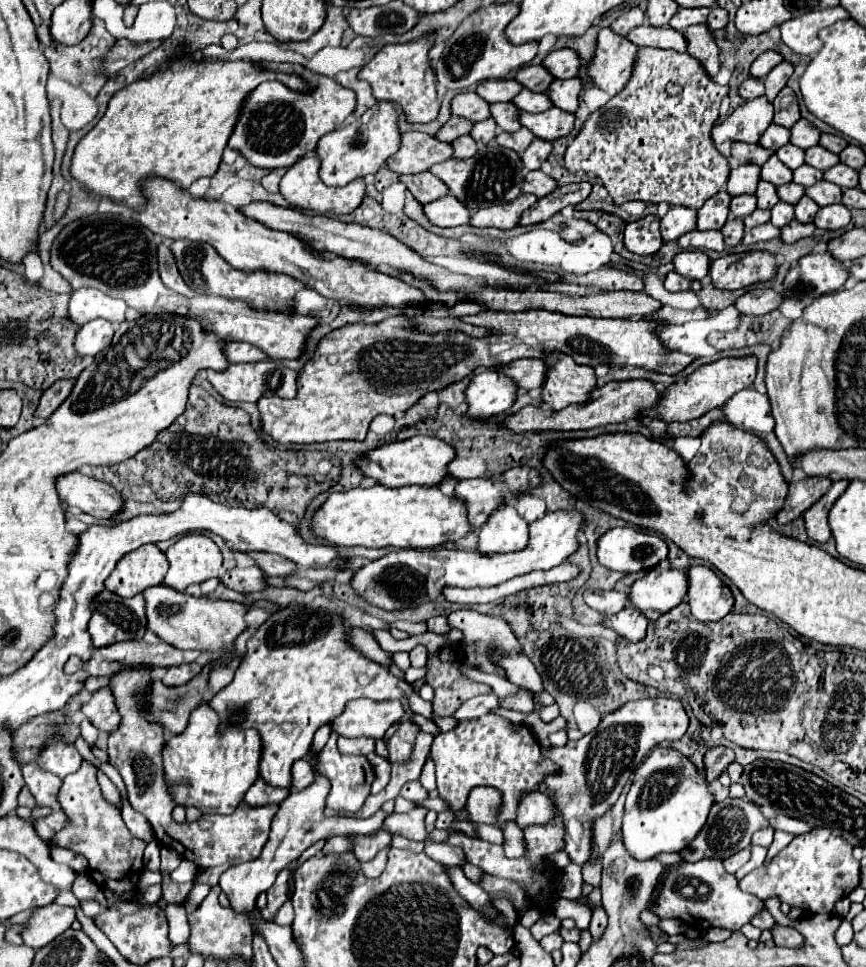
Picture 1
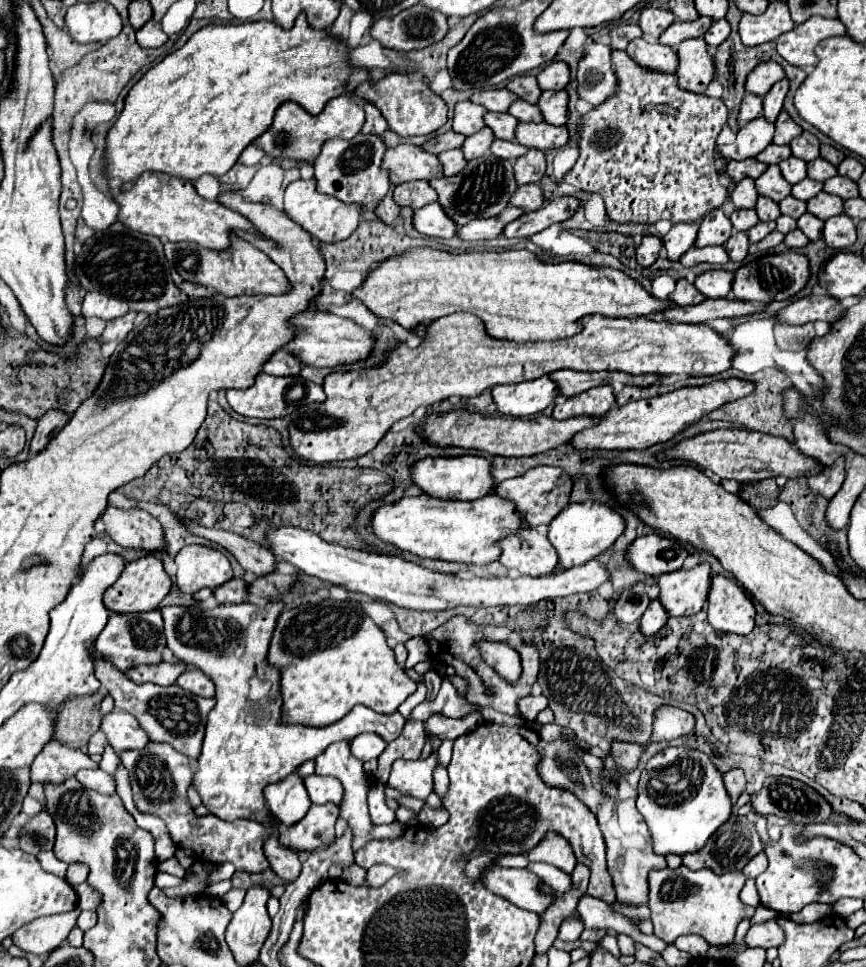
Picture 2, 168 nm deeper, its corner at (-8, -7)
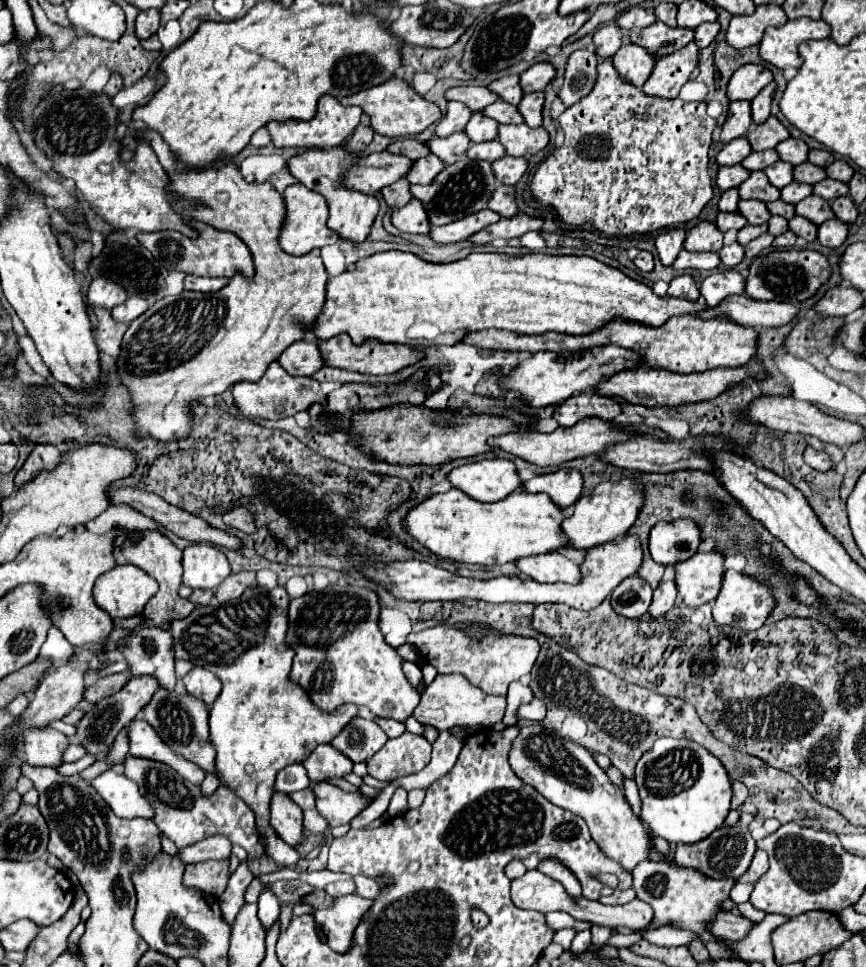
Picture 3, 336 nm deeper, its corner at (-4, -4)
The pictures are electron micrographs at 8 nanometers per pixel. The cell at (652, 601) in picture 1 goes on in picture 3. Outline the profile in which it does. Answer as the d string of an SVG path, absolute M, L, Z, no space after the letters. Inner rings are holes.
M698 551L688 561L676 565L676 585L684 605L696 609L720 593L724 577L724 557L718 551Z

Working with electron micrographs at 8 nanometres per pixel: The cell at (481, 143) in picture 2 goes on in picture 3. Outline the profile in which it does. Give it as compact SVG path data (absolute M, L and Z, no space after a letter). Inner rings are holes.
M454 133L450 137L432 137L426 141L430 153L434 153L436 157L440 157L440 161L444 161L446 165L452 165L454 161L458 161L462 155L466 155L470 141L464 133Z

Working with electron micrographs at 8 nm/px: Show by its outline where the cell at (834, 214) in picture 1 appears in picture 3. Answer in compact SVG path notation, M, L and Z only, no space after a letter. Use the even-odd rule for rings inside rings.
M830 219L818 227L818 241L824 247L836 249L846 241L846 237L848 237L848 225L838 219Z

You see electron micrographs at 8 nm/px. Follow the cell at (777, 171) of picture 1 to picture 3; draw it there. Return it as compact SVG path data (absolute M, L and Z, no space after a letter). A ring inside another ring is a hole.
M752 171L750 177L738 187L740 199L758 199L758 201L776 201L780 199L780 191L768 183L768 177L762 171Z

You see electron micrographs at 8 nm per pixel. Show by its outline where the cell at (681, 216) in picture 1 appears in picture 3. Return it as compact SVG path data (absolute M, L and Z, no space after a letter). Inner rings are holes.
M668 229L656 237L654 245L656 245L656 251L658 251L662 265L670 267L674 263L674 259L678 257L678 253L682 249L684 237L686 237L686 233L682 229Z

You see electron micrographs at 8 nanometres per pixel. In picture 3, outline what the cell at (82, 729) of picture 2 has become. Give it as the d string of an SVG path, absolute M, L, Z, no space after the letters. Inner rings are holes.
M116 673L116 675L100 677L92 687L86 687L84 699L86 699L88 703L98 703L98 701L102 701L104 697L110 697L112 693L120 691L130 677L132 677L130 673Z

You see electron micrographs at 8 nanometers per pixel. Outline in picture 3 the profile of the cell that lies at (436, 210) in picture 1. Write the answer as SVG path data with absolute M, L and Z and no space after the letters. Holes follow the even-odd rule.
M412 199L412 201L408 201L408 205L392 211L392 225L406 233L424 233L426 235L430 231L428 215L426 215L422 203L416 199Z

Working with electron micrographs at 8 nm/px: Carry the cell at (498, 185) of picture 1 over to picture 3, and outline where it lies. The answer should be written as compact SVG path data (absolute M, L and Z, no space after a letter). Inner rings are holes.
M464 157L454 165L444 167L430 185L412 185L410 189L412 197L424 205L430 225L446 225L464 215L482 211L496 189L496 177L488 161L470 161L468 157Z

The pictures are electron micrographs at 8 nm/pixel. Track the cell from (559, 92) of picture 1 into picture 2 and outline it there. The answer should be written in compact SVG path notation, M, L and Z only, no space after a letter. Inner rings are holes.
M548 90L548 92L542 92L538 106L548 124L562 126L568 120L568 102L570 102L570 96L566 90L560 90L560 92Z

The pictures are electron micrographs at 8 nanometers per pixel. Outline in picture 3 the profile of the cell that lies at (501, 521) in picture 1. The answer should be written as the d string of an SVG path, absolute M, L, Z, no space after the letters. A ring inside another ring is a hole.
M552 551L536 557L522 557L516 561L516 567L538 583L580 583L582 573L576 563L566 559L562 553Z

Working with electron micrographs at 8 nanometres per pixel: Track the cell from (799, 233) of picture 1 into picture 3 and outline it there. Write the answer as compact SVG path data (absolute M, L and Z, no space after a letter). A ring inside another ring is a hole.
M786 231L784 235L778 235L778 237L774 239L772 247L776 247L776 249L790 249L790 247L794 245L794 241L796 241L796 235L794 235L792 231Z

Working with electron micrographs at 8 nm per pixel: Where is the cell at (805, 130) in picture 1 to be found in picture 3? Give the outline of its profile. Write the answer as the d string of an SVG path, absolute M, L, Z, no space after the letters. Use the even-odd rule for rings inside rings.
M790 137L790 139L782 141L782 143L778 143L774 149L776 149L778 157L782 161L790 163L790 165L800 165L808 157L808 147L806 147L806 143L802 139L792 139Z

